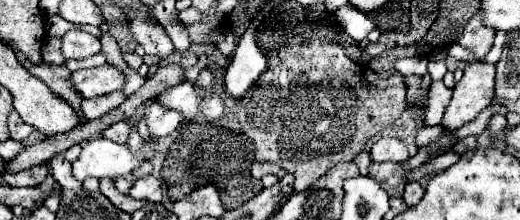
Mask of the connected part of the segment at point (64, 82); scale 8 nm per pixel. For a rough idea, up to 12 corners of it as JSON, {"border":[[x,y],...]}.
{"border":[[28,64],[30,74],[46,82],[56,96],[74,108],[80,122],[86,120],[80,104],[84,98],[70,82],[70,72],[54,64]]}

